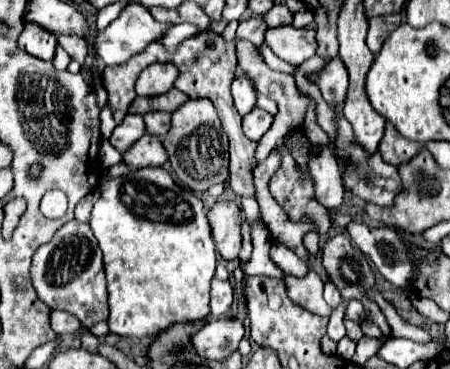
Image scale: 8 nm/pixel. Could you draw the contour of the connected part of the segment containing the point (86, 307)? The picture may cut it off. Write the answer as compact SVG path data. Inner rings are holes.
M70 220L64 224L50 242L42 244L32 256L32 284L42 302L50 308L74 314L82 328L90 328L108 320L108 292L102 266L102 250L88 224Z

